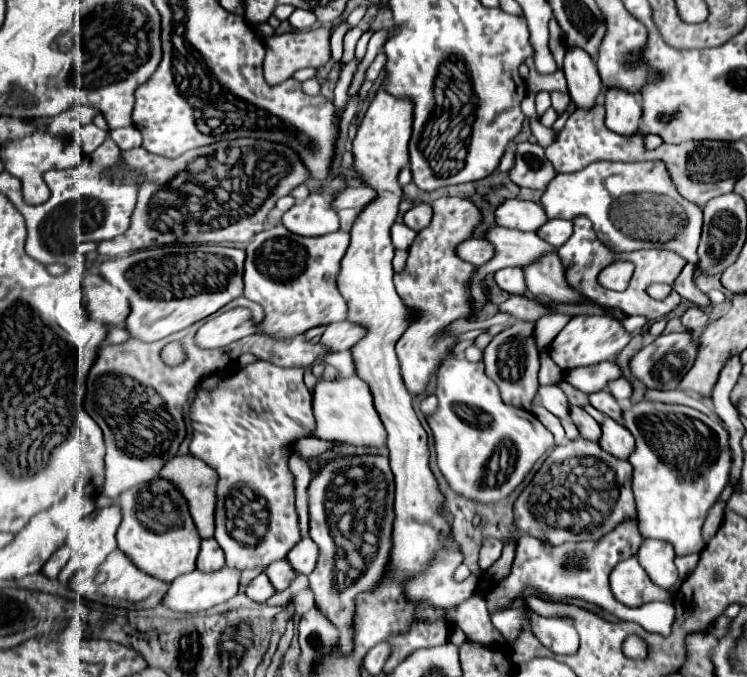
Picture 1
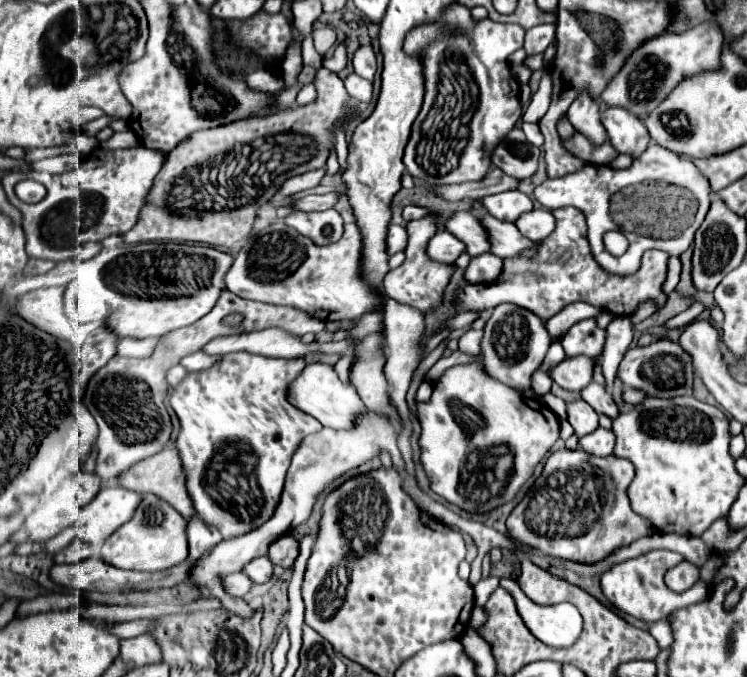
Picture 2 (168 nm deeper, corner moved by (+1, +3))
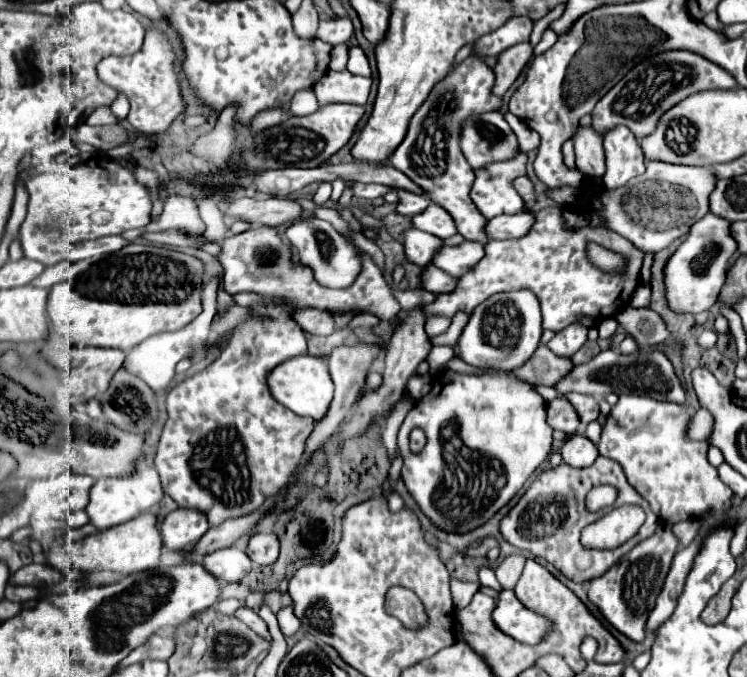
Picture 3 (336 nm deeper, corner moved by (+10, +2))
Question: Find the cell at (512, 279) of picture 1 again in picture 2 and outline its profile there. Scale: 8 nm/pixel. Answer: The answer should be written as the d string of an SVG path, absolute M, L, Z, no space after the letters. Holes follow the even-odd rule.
M480 254L480 258L470 258L464 278L468 284L486 284L494 282L500 272L502 272L502 258L494 254Z

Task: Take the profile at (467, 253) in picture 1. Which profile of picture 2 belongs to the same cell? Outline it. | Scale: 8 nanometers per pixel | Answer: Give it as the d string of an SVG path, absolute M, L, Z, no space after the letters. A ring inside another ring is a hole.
M440 230L438 234L434 234L434 238L430 238L426 246L428 256L440 264L454 264L454 260L464 250L466 246L458 238L454 238L448 230Z

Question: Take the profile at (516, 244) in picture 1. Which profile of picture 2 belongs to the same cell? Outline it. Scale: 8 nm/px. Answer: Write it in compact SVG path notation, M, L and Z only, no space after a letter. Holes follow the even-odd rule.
M458 210L452 212L452 216L444 222L444 228L452 232L458 240L464 242L470 256L478 256L482 252L490 250L490 242L486 238L486 230L478 222L478 218L472 212Z

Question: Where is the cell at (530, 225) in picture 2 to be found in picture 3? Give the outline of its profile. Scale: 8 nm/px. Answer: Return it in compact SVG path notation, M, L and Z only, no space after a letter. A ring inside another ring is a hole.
M521 211L515 215L497 215L489 221L489 237L491 239L519 239L531 231L535 225L535 215L529 211Z

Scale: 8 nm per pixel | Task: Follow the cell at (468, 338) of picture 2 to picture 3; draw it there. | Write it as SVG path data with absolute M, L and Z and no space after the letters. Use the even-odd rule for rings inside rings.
M445 317L427 319L427 323L425 323L425 331L427 331L427 335L429 335L429 337L437 337L437 335L445 333L449 325L451 325L451 319L445 319Z

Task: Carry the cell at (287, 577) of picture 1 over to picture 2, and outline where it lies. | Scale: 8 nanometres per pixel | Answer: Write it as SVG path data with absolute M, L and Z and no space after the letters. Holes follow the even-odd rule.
M260 556L260 558L250 560L250 562L242 568L242 572L244 572L248 578L252 578L252 582L262 584L262 582L268 582L268 580L272 578L272 564L270 564L270 560L268 560L266 556Z

